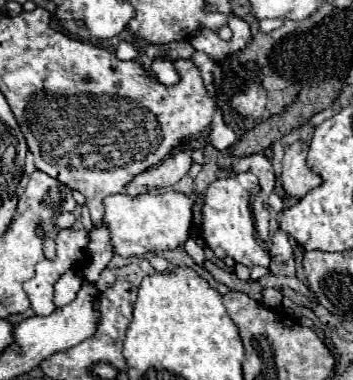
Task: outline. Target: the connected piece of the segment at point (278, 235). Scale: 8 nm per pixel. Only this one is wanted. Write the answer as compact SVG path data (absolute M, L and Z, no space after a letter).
M281 228L271 236L271 242L273 242L273 246L271 246L271 256L273 256L273 260L277 260L277 262L287 262L287 260L293 256L291 240L289 240L289 236L287 236Z

